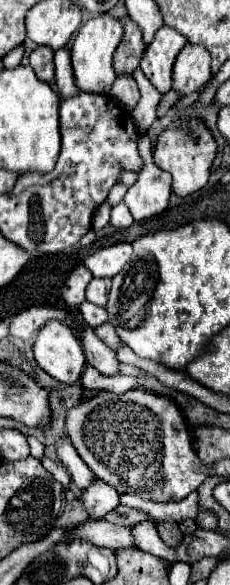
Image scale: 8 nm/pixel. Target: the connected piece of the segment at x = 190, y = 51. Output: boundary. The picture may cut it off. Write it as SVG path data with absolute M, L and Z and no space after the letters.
M187 44L183 52L179 52L173 66L173 90L179 96L195 94L213 76L209 64L211 64L211 58L205 48Z

